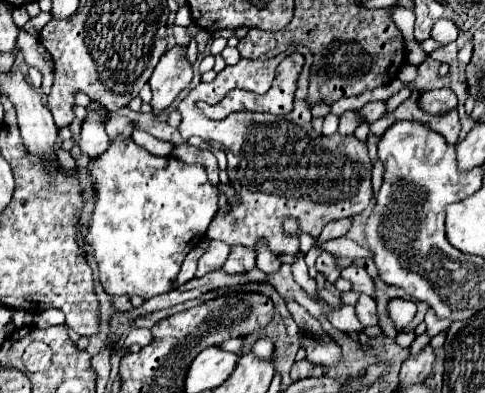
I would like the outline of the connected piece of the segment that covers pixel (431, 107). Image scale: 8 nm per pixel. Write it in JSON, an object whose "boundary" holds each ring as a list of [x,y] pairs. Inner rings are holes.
{"boundary":[[[441,88],[441,90],[421,90],[417,104],[421,110],[425,110],[431,116],[441,116],[453,108],[457,108],[457,96],[453,94],[451,88]]]}

